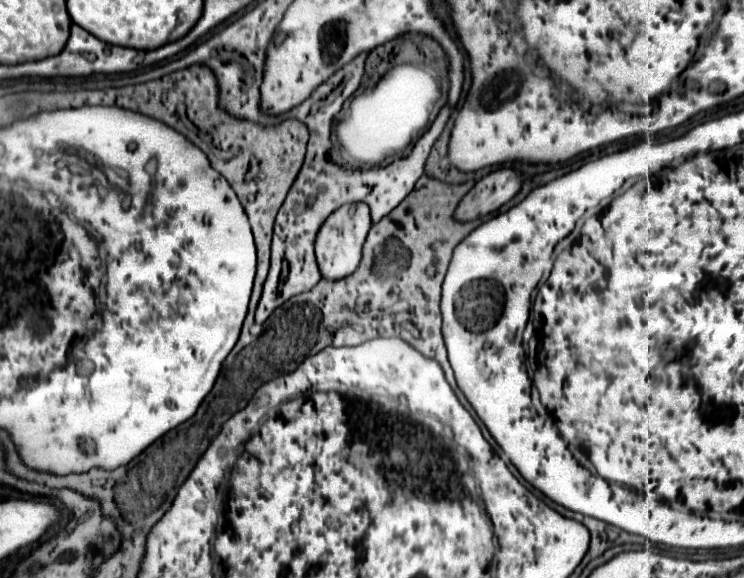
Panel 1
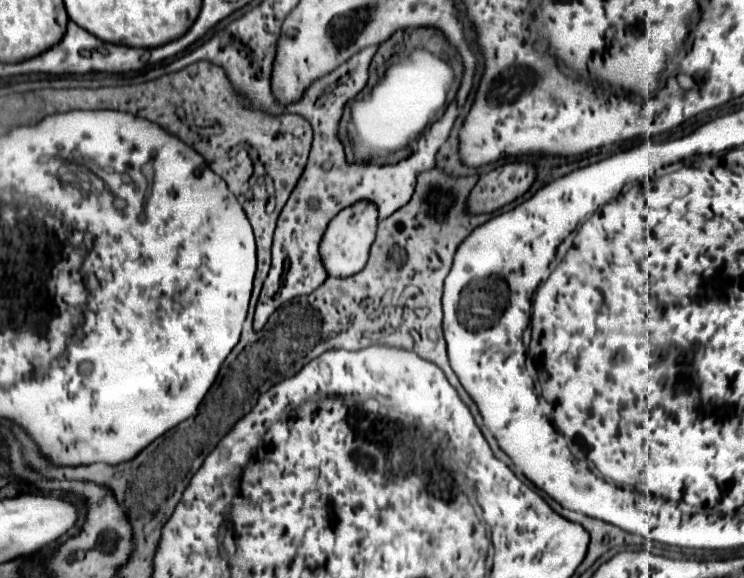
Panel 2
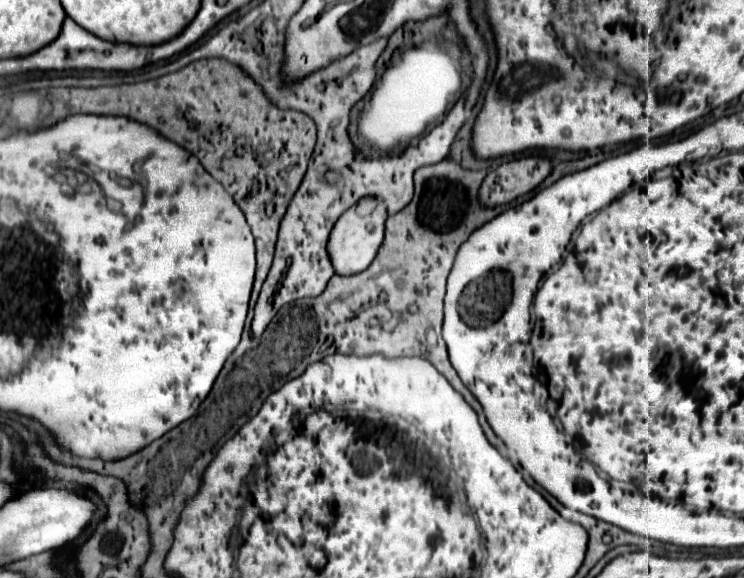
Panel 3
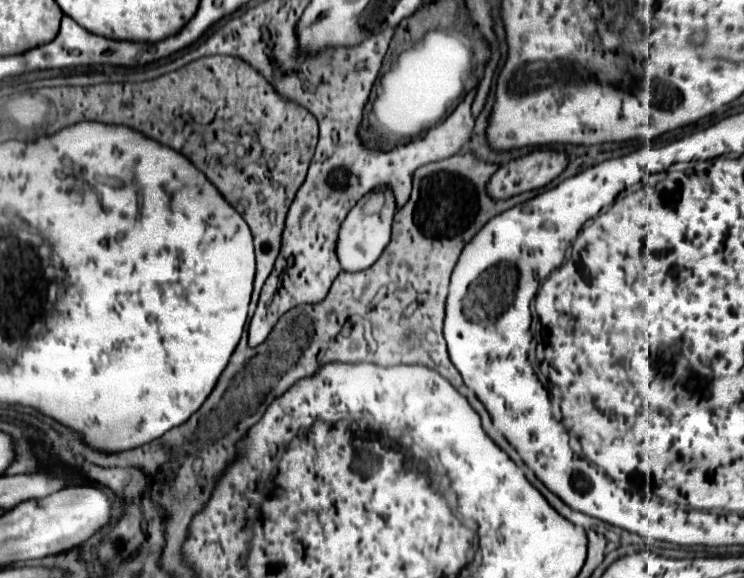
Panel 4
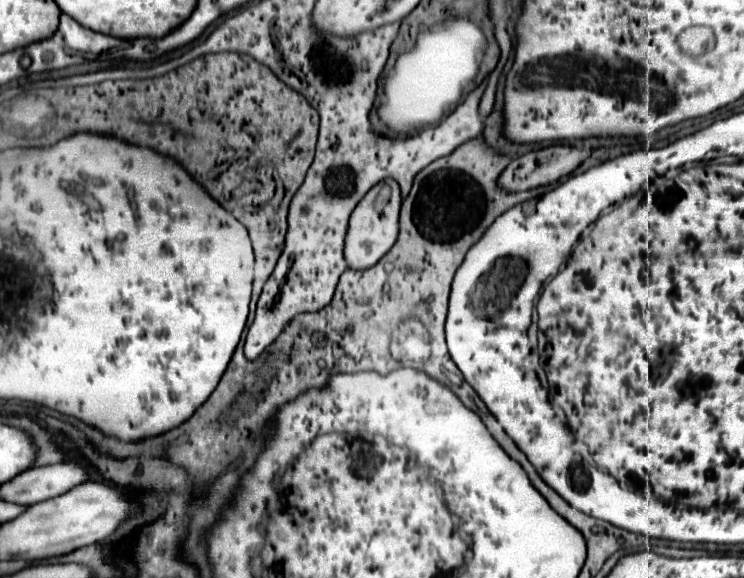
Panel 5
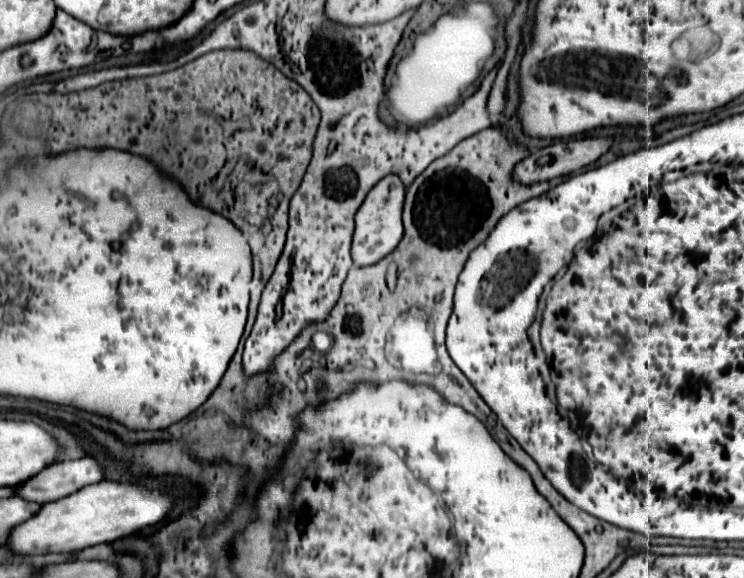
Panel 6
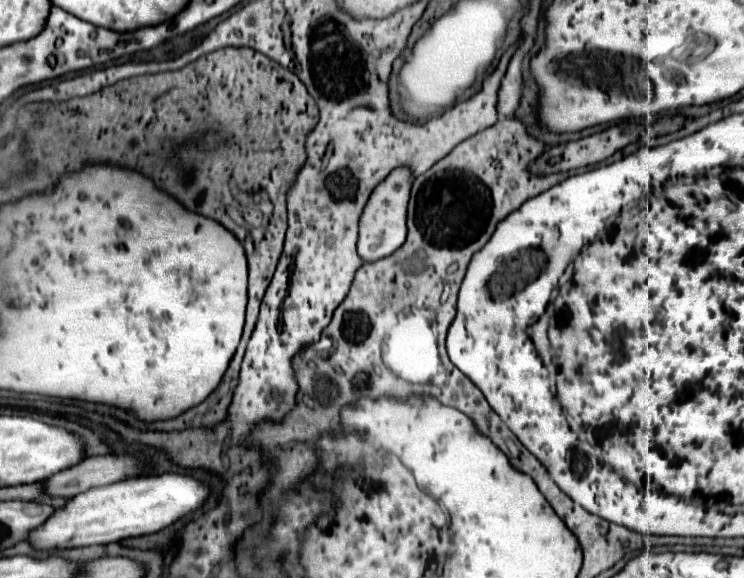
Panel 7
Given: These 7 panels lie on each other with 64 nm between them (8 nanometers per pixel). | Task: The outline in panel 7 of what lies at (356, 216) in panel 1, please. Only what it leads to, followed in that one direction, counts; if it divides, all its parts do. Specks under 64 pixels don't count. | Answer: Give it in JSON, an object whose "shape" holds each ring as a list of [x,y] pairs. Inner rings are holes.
{"shape":[[[396,168],[392,174],[388,174],[368,198],[368,204],[362,210],[360,216],[360,232],[358,232],[358,252],[364,262],[376,262],[380,258],[390,256],[396,252],[404,240],[406,240],[406,206],[410,198],[410,170],[408,168]]]}

